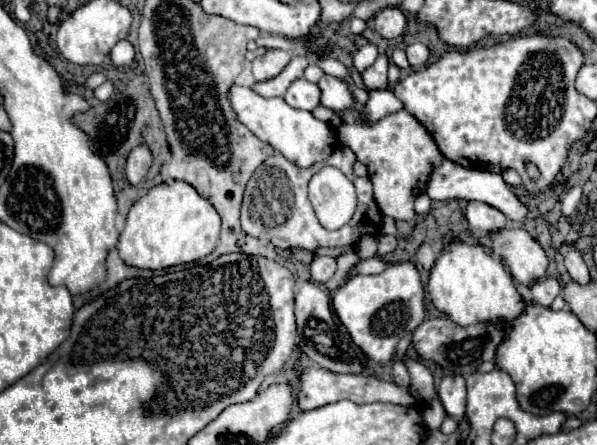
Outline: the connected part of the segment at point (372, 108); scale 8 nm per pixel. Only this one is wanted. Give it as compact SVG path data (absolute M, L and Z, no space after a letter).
M374 90L374 92L370 92L368 104L366 104L362 116L364 116L366 124L372 124L372 122L382 120L388 114L400 112L402 108L404 108L404 104L394 96L392 90Z

